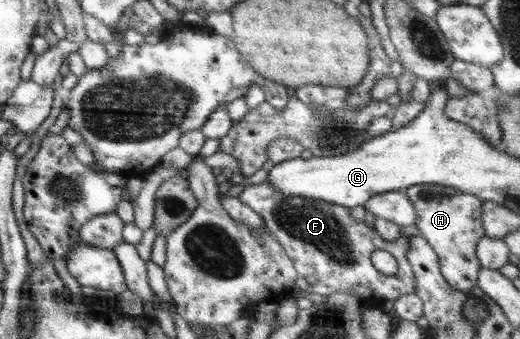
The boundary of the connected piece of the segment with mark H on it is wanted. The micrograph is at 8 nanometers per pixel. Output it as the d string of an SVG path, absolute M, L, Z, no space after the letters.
M436 183L410 186L404 193L416 210L416 228L434 249L444 280L452 290L468 292L477 286L481 266L476 256L477 244L485 236L482 220L484 202L474 194Z

